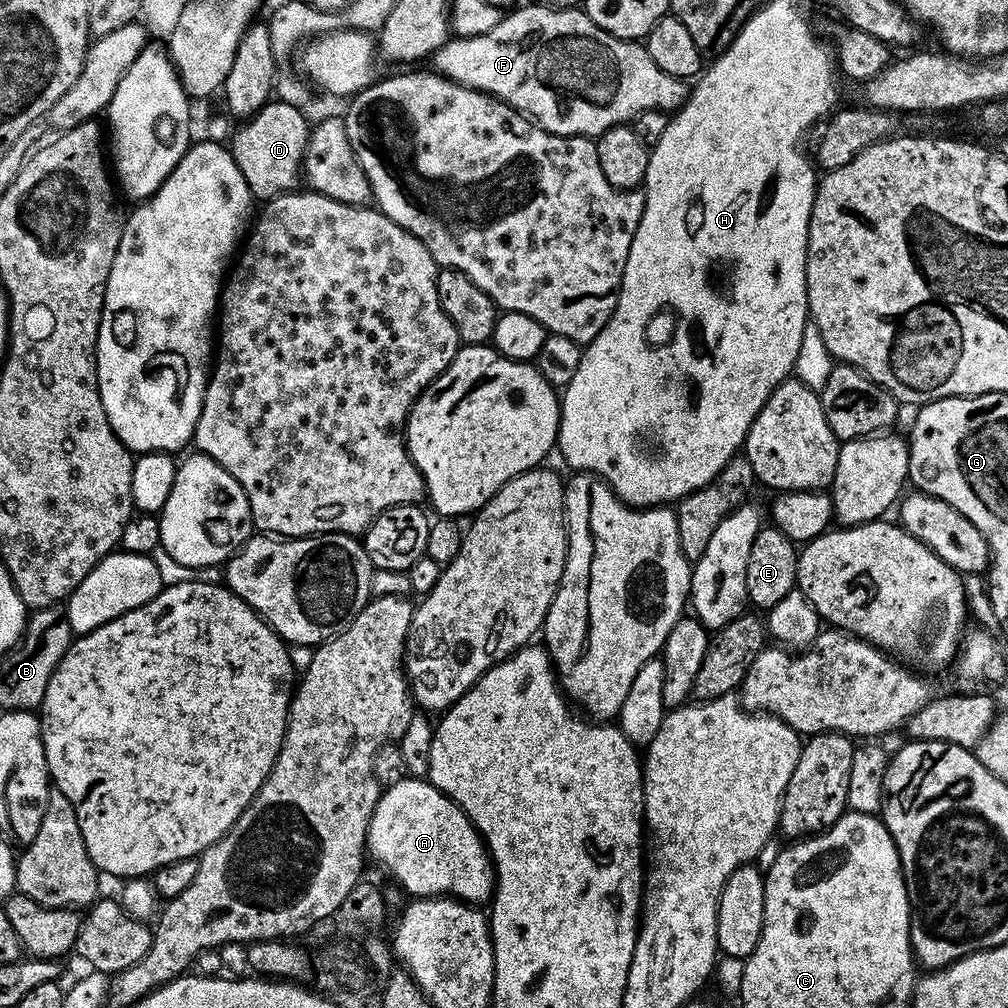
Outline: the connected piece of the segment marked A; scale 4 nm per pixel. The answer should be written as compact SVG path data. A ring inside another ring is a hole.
M402 776L381 791L367 828L367 855L382 864L407 895L431 898L446 895L473 906L485 905L495 891L495 868L476 828L449 796L421 777Z

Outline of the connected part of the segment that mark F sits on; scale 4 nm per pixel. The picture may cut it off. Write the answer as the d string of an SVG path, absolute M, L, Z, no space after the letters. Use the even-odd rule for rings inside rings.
M540 2L518 8L509 11L486 34L449 38L432 53L431 67L456 84L497 96L529 120L535 120L538 127L559 136L599 138L606 130L628 124L646 110L675 110L687 101L689 85L666 74L666 70L658 70L643 43L623 40L602 30L579 7L550 8Z

